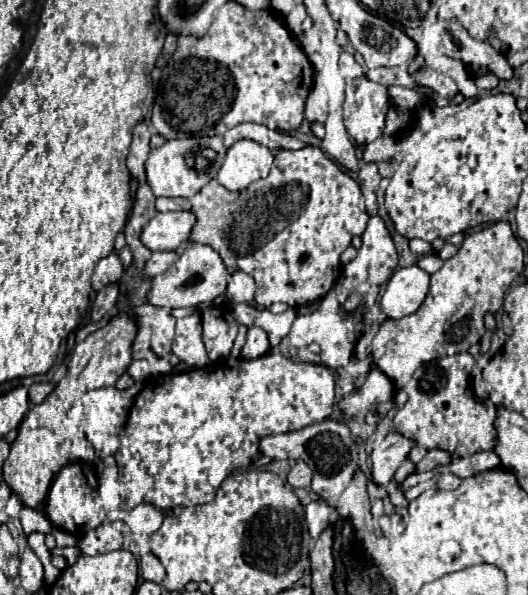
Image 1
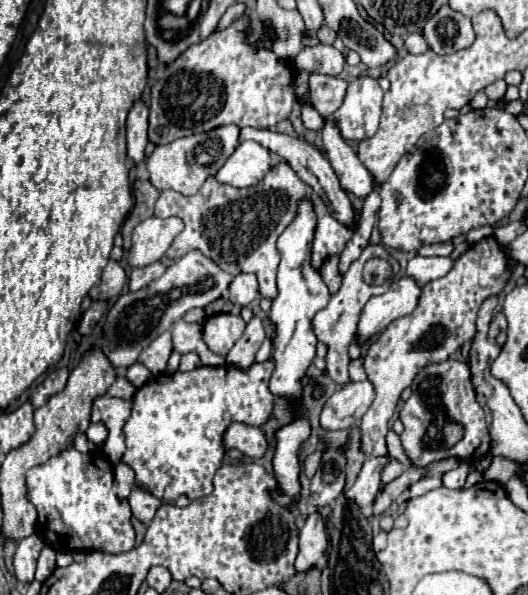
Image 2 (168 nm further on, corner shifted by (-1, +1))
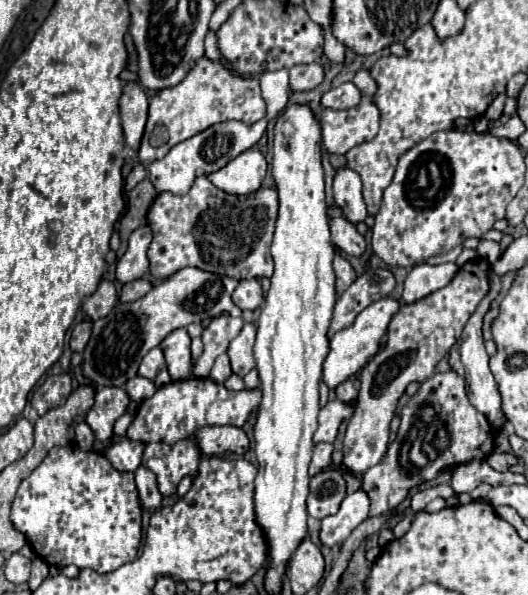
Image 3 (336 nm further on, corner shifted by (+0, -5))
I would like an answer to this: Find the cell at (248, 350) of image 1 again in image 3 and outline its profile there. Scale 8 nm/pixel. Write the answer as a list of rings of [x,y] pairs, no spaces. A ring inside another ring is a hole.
[[[246,323],[244,329],[240,331],[240,335],[230,343],[230,349],[228,349],[230,365],[232,365],[232,371],[240,377],[244,377],[250,369],[256,367],[254,339],[256,339],[256,325]]]

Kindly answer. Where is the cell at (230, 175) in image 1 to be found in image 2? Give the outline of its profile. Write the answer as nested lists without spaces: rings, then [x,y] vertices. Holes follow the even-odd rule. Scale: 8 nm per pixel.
[[[243,141],[215,177],[219,183],[227,183],[233,187],[251,187],[265,177],[269,167],[269,151],[255,141]]]

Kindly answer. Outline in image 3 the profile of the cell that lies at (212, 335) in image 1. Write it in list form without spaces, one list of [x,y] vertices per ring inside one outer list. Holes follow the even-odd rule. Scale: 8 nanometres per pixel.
[[[220,315],[214,317],[212,323],[204,329],[202,333],[202,341],[204,341],[204,353],[200,355],[200,359],[194,363],[192,367],[192,375],[194,377],[208,377],[212,363],[218,355],[228,351],[230,341],[240,333],[240,329],[244,327],[242,317],[230,317],[230,315]]]

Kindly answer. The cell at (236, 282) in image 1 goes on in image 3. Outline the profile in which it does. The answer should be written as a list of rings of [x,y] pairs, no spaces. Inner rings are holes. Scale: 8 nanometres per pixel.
[[[244,279],[244,281],[240,281],[236,291],[234,291],[234,295],[232,295],[232,301],[242,311],[260,307],[264,303],[264,297],[262,297],[262,287],[260,287],[258,279]]]

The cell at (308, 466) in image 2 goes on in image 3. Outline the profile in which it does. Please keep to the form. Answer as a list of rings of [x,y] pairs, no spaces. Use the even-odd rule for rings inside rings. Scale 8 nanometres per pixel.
[[[330,443],[314,445],[314,455],[312,455],[312,463],[310,463],[310,477],[320,473],[322,469],[330,467],[330,463],[332,463],[332,445]]]

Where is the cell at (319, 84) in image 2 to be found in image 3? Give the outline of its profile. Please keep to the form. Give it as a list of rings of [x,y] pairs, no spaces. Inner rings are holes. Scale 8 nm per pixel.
[[[342,83],[340,87],[326,91],[320,99],[320,105],[324,109],[342,111],[342,109],[350,109],[350,107],[358,105],[360,97],[362,97],[362,93],[358,91],[358,87],[354,83]]]

